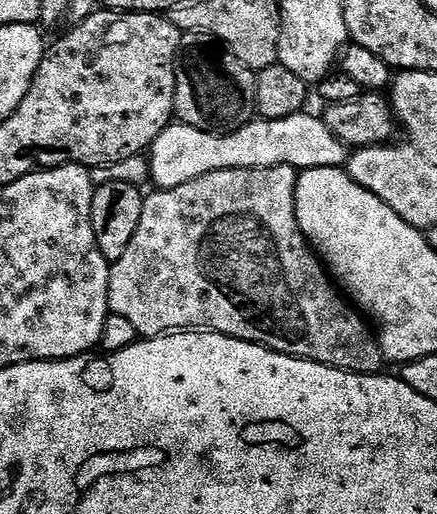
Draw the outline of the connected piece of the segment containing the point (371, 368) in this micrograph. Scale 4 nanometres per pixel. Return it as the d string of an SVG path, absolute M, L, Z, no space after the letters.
M290 166L231 168L202 174L202 178L194 178L194 182L182 182L182 186L152 190L152 193L149 191L144 197L138 230L134 230L134 238L130 238L130 246L126 246L126 254L122 254L122 258L118 258L111 265L112 273L108 279L108 307L111 315L127 318L130 326L134 326L136 333L144 338L163 336L181 330L221 332L251 344L260 344L264 348L287 356L296 356L300 360L313 360L331 368L340 368L343 372L379 373L383 369L380 367L385 367L386 364L379 339L374 335L369 321L342 295L341 289L326 271L321 257L312 251L312 245L309 244L298 226L296 217L297 175L297 169Z

